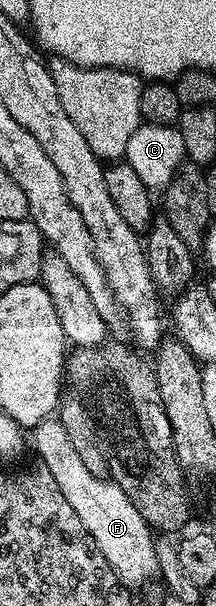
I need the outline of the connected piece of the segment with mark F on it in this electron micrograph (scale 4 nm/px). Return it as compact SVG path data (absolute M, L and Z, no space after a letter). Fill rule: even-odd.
M50 416L38 426L32 427L31 446L41 453L40 463L51 472L51 476L55 476L59 492L67 496L67 504L75 508L79 520L83 520L83 528L87 528L91 540L95 540L99 552L103 552L107 564L111 564L123 585L134 588L143 585L148 578L157 578L157 547L151 528L143 516L139 516L135 504L131 504L131 500L117 487L116 482L95 476L95 472L91 472L91 468L79 460L79 452L75 452L71 436L67 436L60 420Z

